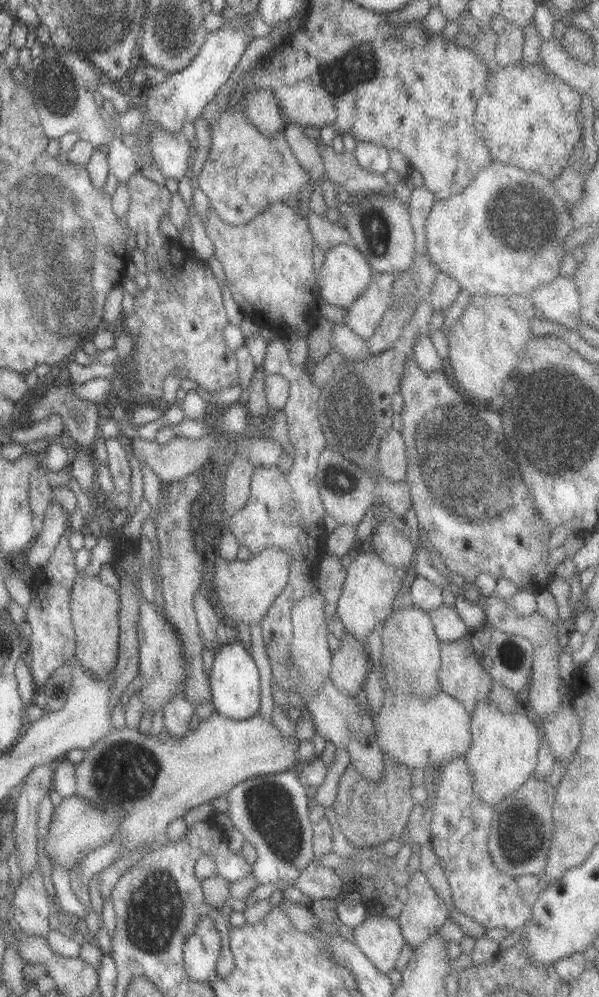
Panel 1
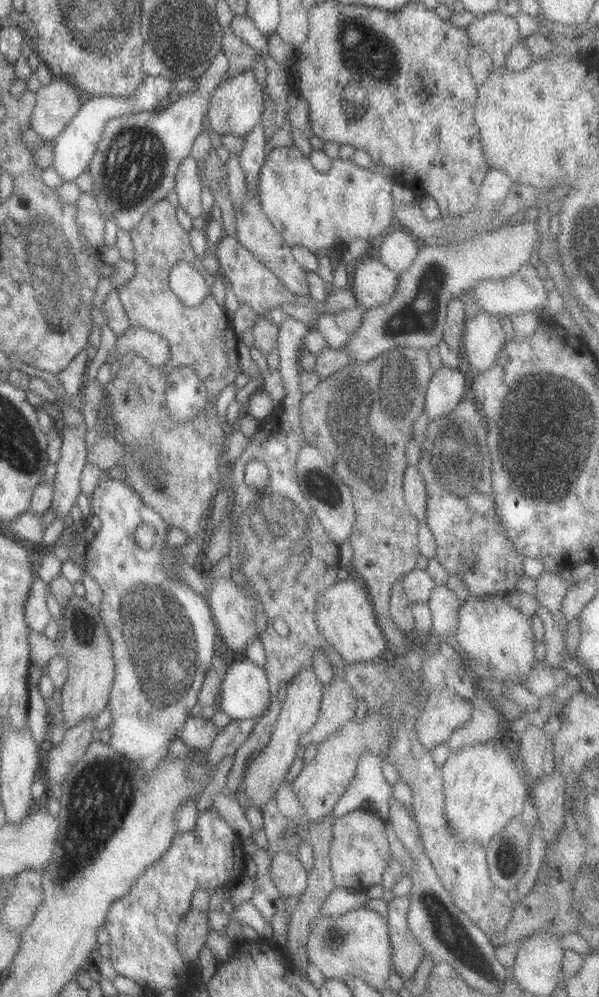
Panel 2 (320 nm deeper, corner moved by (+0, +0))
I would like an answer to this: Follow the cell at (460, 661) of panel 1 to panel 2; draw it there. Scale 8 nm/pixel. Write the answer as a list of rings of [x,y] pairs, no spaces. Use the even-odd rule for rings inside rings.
[[[441,685],[438,690],[431,691],[414,721],[419,745],[427,753],[435,746],[443,745],[451,739],[457,727],[469,720],[470,712],[470,702],[455,696],[446,686]]]

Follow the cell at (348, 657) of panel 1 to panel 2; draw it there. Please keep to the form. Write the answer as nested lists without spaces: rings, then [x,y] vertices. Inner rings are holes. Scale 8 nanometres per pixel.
[[[332,678],[322,685],[318,715],[315,724],[299,736],[299,744],[317,745],[345,723],[354,720],[356,698],[349,684]]]

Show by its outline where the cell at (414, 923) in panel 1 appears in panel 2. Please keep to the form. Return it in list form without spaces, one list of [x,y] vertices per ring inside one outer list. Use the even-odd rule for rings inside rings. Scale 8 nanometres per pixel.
[[[408,895],[393,897],[387,904],[384,918],[391,949],[391,970],[404,981],[412,978],[415,968],[424,957],[422,948],[411,936],[406,925],[409,899]]]

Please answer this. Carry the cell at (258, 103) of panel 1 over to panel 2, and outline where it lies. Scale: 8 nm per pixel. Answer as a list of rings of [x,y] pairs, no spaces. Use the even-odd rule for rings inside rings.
[[[250,70],[237,74],[235,77],[225,78],[210,92],[208,98],[206,116],[209,132],[218,135],[245,136],[255,126],[255,123],[260,122],[264,108],[261,96],[263,93],[260,84]]]

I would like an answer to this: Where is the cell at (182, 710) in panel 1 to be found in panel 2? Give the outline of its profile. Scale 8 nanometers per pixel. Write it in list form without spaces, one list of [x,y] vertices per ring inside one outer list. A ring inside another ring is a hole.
[[[188,716],[181,730],[177,731],[176,739],[181,740],[190,750],[208,751],[213,743],[217,729],[211,721],[201,716]]]

